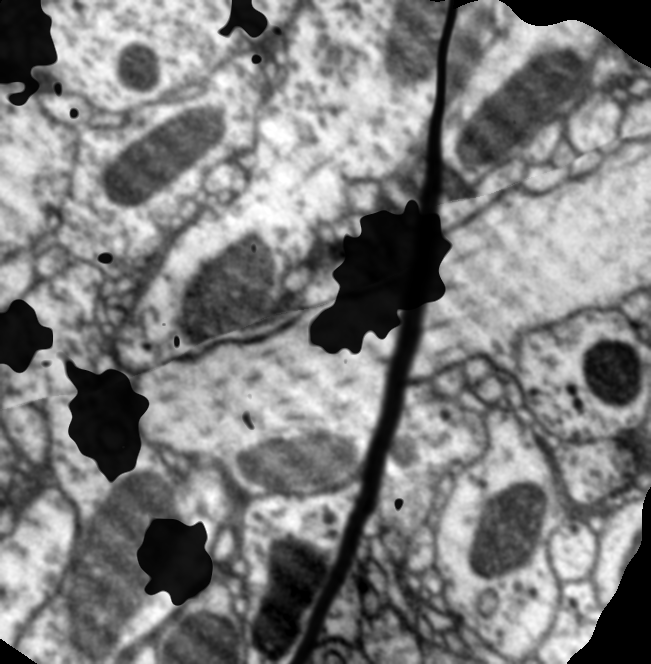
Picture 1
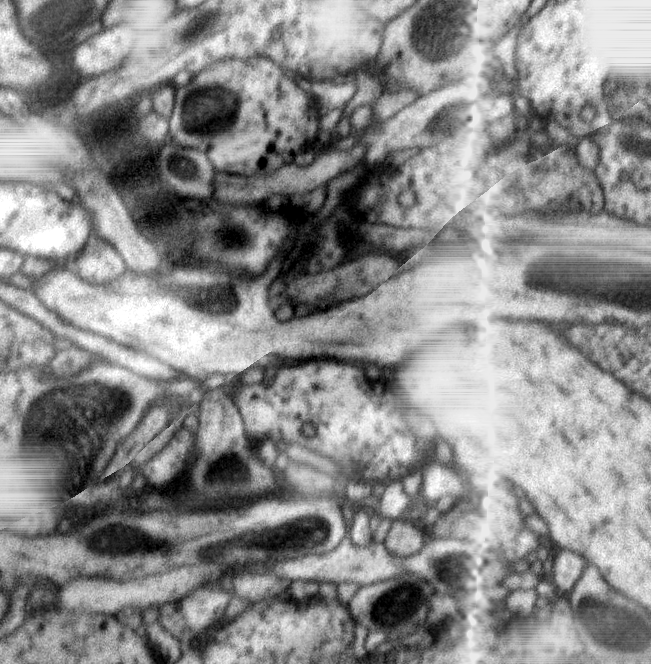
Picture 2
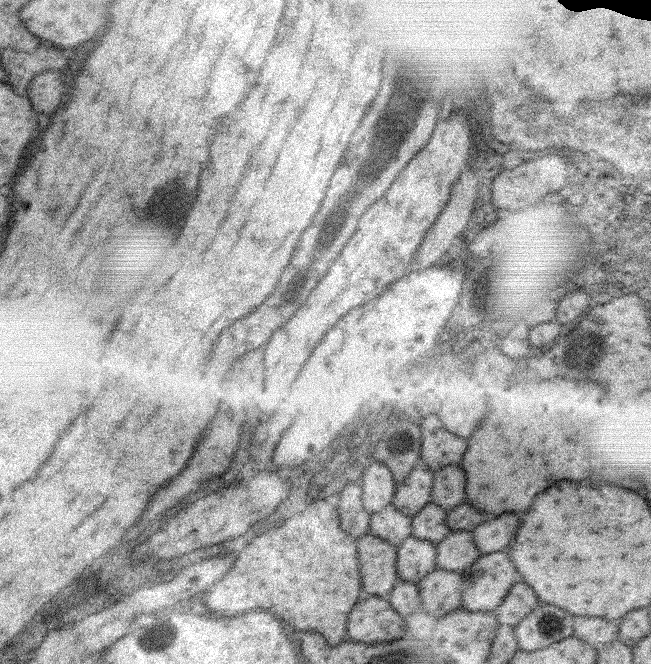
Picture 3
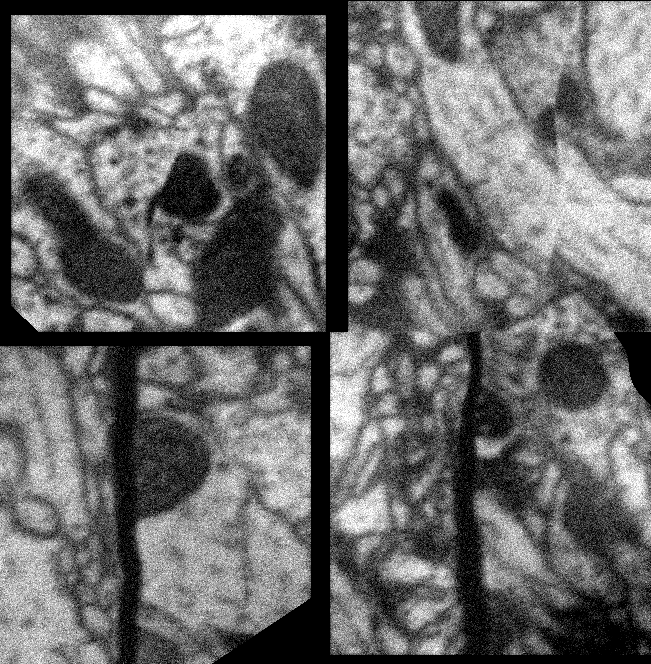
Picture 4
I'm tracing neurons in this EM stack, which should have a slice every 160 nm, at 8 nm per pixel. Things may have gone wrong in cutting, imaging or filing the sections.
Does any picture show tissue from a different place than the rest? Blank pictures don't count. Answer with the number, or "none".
3

